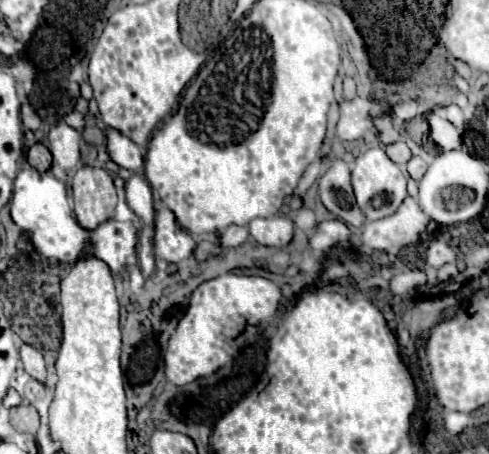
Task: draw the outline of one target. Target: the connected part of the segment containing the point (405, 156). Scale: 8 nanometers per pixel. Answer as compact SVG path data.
M404 141L394 143L392 147L388 147L388 151L390 151L392 161L394 161L394 163L400 163L400 165L408 163L408 161L410 161L410 157L412 157L412 151L408 149L408 145L406 145Z

